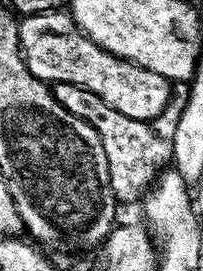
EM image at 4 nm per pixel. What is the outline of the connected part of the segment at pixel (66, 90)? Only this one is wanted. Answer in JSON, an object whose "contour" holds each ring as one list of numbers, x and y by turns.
{"contour":[[52,84,51,90,58,98,58,102,62,102,66,110,70,110,70,114,94,126,94,130,102,138,102,146,106,150,110,186,117,201,136,199,139,201,147,193,150,181,157,169,167,165,172,159,172,139,180,117,181,101,176,98,169,100,167,106,164,107,164,113,155,123,152,123,147,120,126,118,126,114,118,114,118,110,106,106,106,102,98,98,98,94,90,94,90,90,82,86]]}

